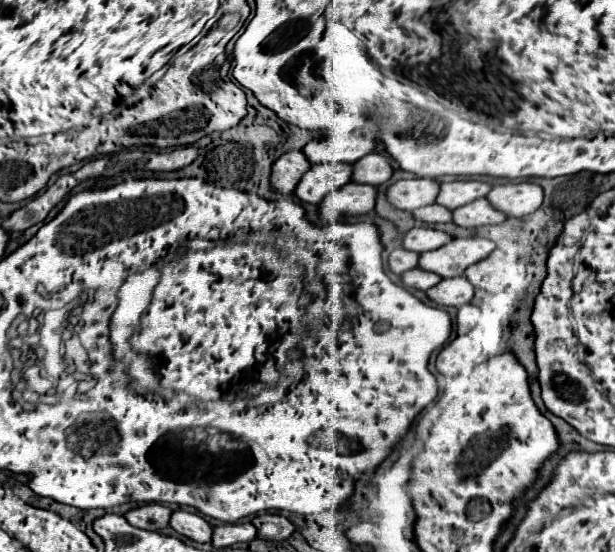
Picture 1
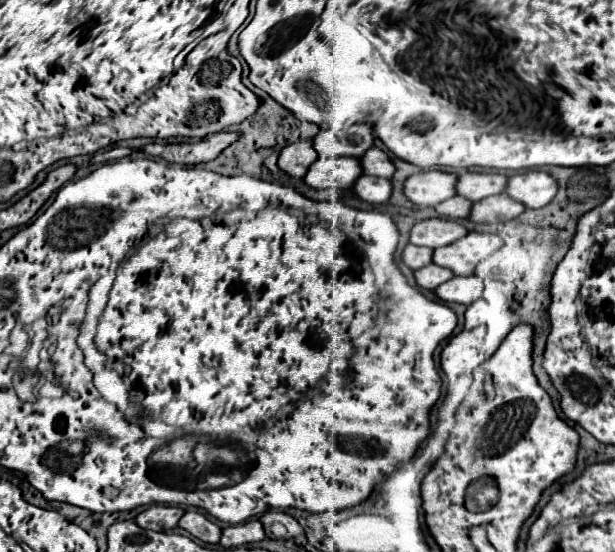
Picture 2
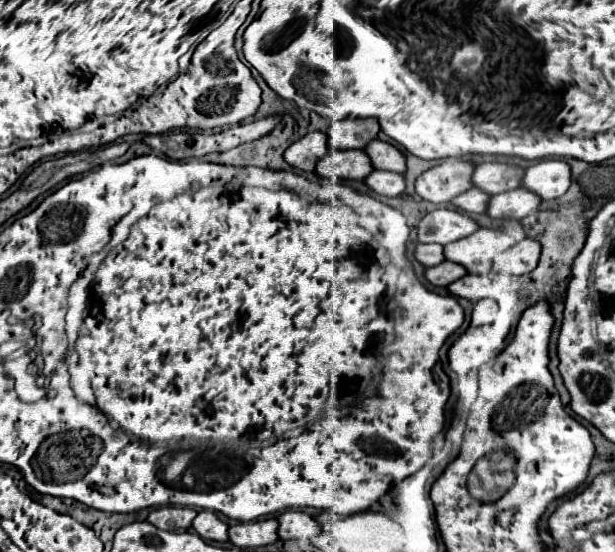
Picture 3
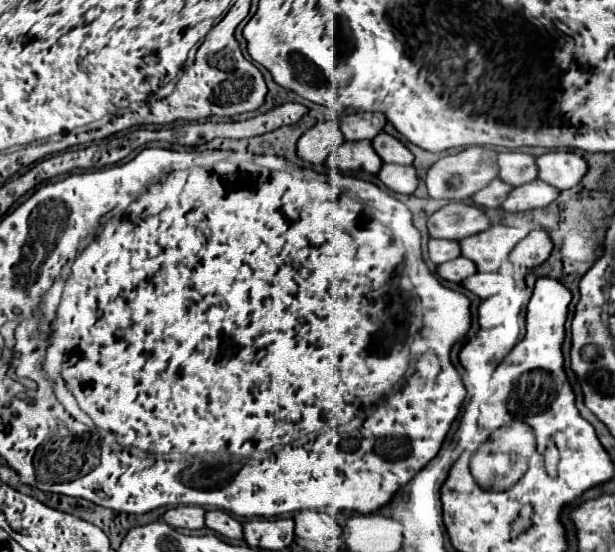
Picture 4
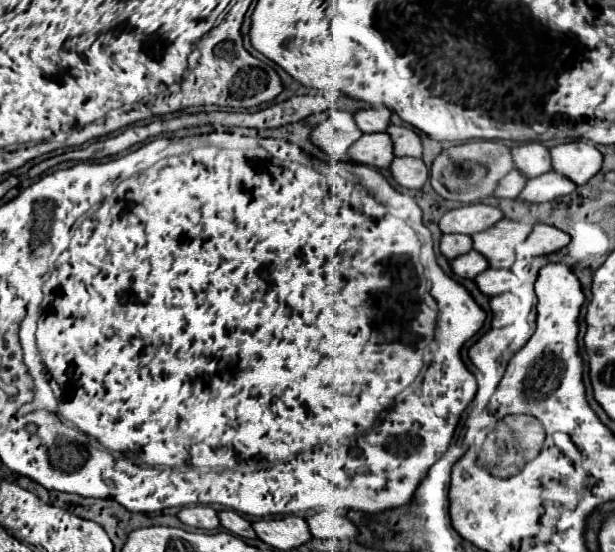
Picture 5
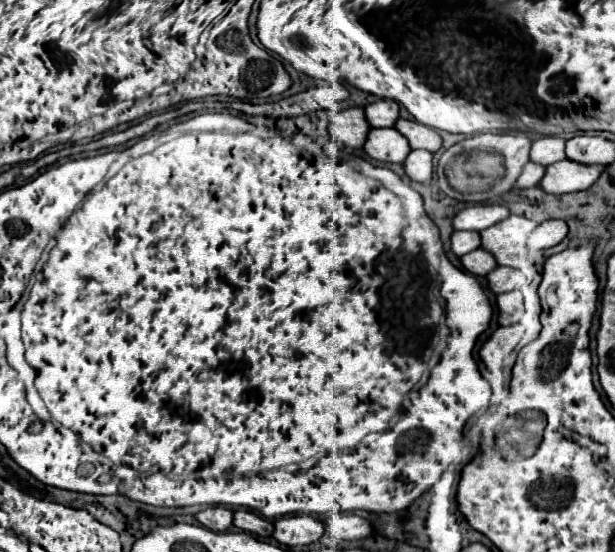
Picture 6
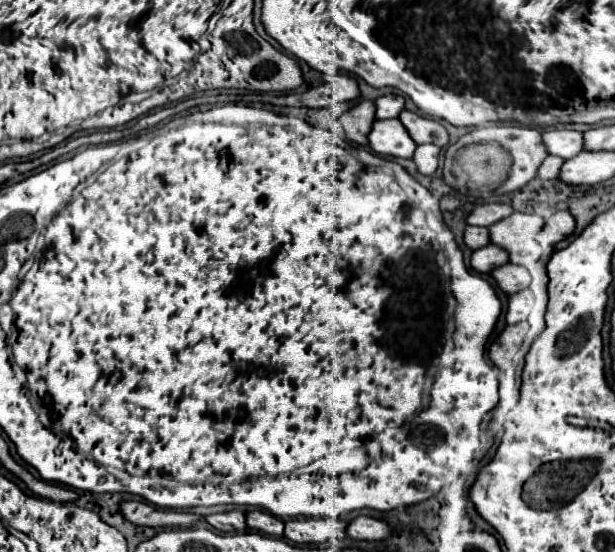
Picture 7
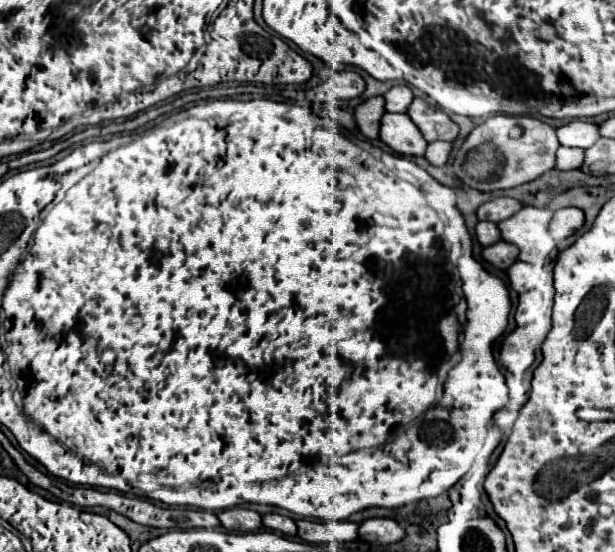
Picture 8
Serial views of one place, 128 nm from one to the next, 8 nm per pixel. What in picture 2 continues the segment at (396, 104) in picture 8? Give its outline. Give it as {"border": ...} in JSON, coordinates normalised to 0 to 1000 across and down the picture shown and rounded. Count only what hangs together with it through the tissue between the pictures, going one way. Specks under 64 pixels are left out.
{"border":[[[576,225],[553,239],[527,236],[511,246],[507,268],[514,268],[520,286],[553,286],[572,283],[589,286],[598,268],[608,261],[608,239],[602,225]]]}

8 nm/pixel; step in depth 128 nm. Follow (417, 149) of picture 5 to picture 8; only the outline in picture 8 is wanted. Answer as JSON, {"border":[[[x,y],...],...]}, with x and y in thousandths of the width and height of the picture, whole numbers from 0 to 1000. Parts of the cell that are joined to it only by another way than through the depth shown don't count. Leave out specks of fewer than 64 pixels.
{"border":[[[676,178],[663,192],[660,207],[676,225],[676,232],[683,236],[683,243],[689,246],[693,257],[709,257],[709,254],[738,257],[745,246],[745,228],[722,203],[696,192],[683,178]]]}

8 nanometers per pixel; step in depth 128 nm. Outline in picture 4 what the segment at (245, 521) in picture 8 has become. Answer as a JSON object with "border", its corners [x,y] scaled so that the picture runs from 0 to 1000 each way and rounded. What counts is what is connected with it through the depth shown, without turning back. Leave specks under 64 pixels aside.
{"border":[[[286,917],[263,931],[263,942],[280,957],[299,960],[325,960],[332,957],[332,931],[328,917]]]}

